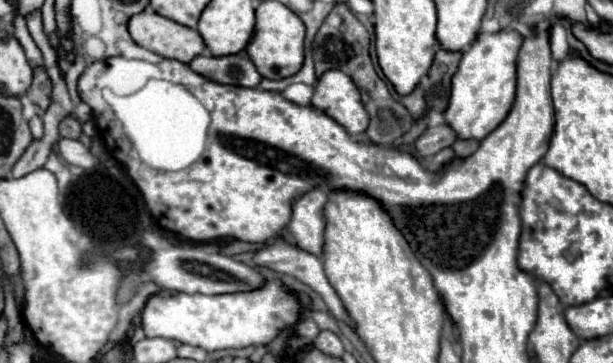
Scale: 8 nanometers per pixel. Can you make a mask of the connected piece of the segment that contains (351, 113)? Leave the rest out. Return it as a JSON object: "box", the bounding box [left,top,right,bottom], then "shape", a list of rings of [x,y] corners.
{"box":[312,70,370,134],"shape":[[[328,70],[316,84],[312,106],[334,118],[348,134],[362,134],[370,116],[364,110],[360,92],[354,82],[340,70]]]}

